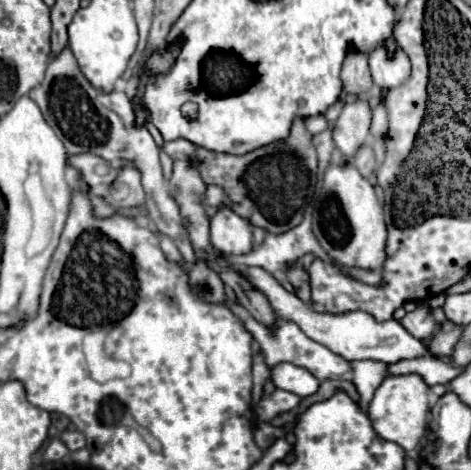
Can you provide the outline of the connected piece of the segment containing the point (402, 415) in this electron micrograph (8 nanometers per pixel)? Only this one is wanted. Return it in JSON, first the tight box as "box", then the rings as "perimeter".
{"box":[368,375,428,453],"perimeter":[[[398,375],[398,377],[386,377],[382,385],[376,389],[370,405],[368,405],[368,417],[372,421],[374,431],[384,441],[398,443],[406,453],[420,447],[422,437],[428,429],[428,387],[422,381],[420,375]]]}

